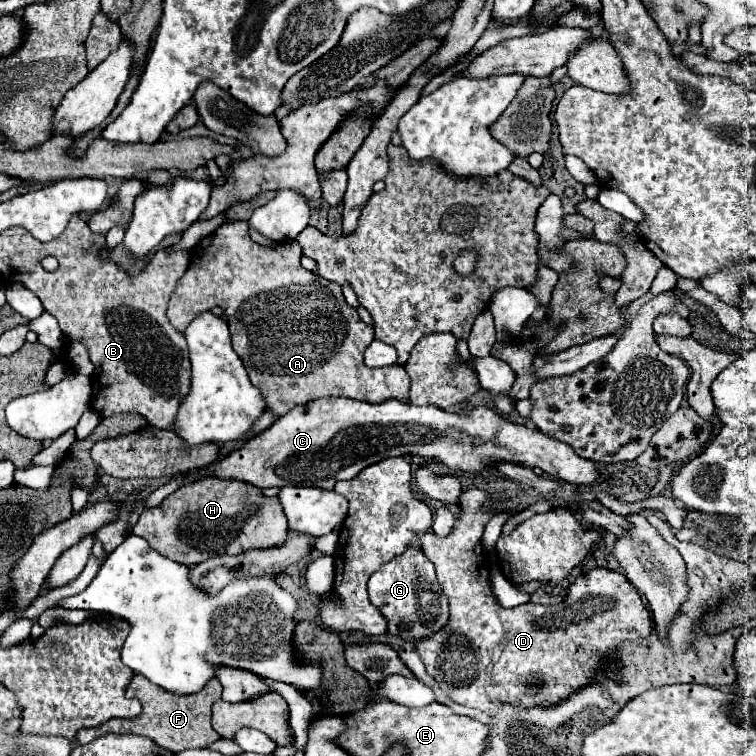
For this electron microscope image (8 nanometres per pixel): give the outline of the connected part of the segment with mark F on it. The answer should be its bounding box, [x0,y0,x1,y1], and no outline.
[77,675,223,753]

